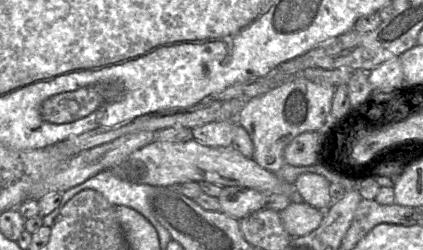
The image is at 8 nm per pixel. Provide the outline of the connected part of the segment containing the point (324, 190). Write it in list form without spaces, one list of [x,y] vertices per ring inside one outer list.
[[[315,173],[301,174],[294,183],[298,198],[310,206],[325,211],[331,205],[330,182]]]

